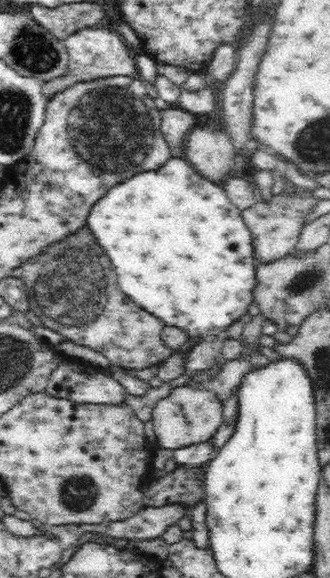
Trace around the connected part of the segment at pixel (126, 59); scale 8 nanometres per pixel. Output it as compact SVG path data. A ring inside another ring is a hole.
M89 27L78 30L61 41L68 50L69 70L62 77L42 83L42 91L47 99L56 92L61 92L61 90L79 82L109 76L138 76L132 48L121 35L111 32L109 29Z

